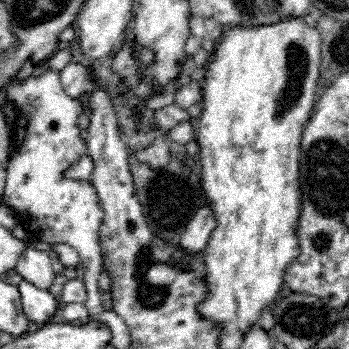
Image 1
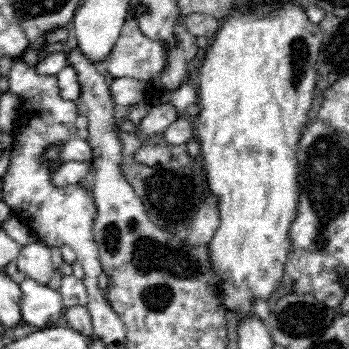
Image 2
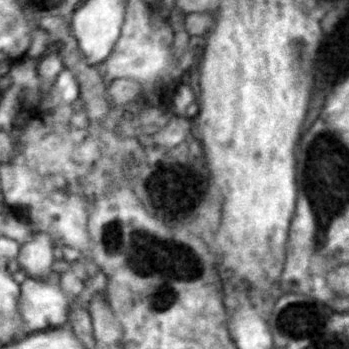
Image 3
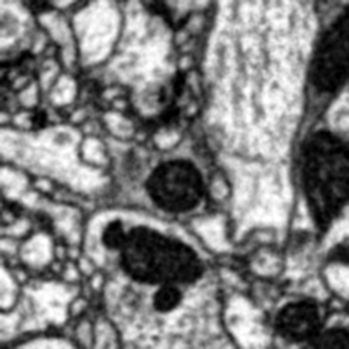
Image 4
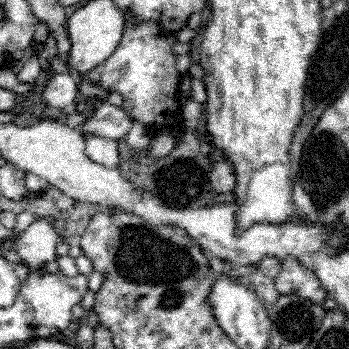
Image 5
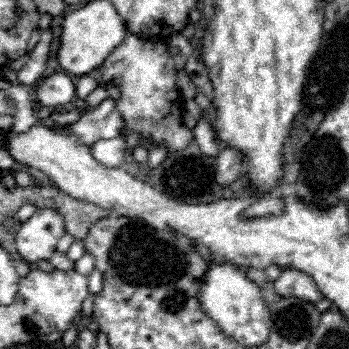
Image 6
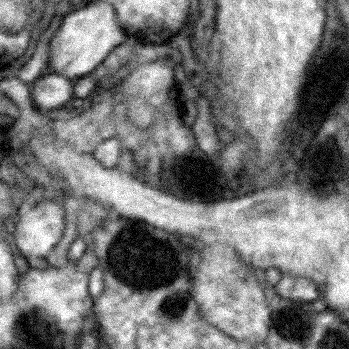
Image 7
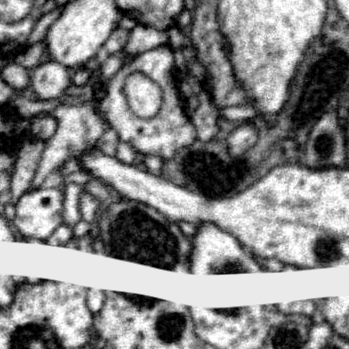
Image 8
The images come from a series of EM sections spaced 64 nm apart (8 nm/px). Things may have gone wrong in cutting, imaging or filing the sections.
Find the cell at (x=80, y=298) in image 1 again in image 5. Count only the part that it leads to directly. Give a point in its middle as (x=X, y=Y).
(x=67, y=267)

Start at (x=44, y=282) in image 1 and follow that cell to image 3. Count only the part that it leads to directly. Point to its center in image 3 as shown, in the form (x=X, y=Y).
(x=36, y=258)

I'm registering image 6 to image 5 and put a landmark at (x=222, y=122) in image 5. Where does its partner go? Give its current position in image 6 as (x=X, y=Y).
(x=222, y=122)

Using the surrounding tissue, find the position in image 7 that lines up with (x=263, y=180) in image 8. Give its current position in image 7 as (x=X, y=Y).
(x=262, y=190)

